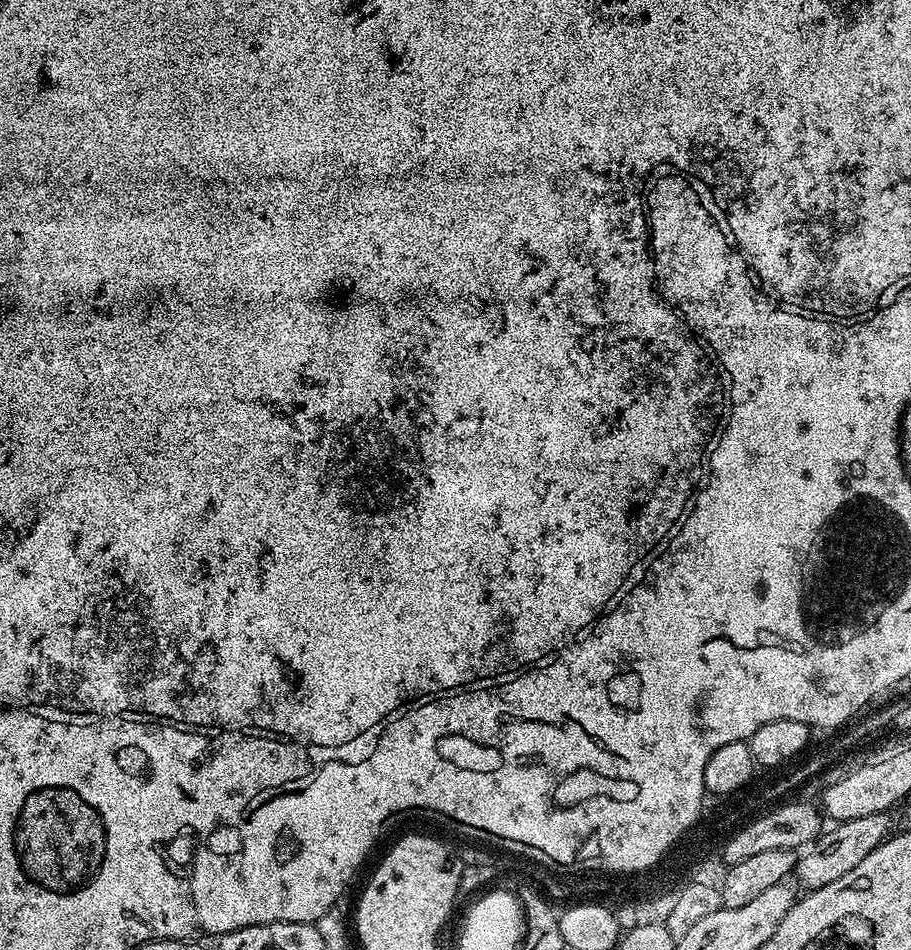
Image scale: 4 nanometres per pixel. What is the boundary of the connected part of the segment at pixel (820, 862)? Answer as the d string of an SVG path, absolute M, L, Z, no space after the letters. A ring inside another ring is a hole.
M875 812L865 814L862 818L839 821L832 826L832 829L829 827L797 859L794 873L795 883L797 885L800 883L804 890L811 890L830 886L830 882L838 882L838 878L842 878L842 874L850 874L850 870L854 870L854 866L858 866L858 862L862 862L862 858L866 858L866 854L870 854L870 850L874 850L880 843L888 839L893 831L890 817L888 812Z

